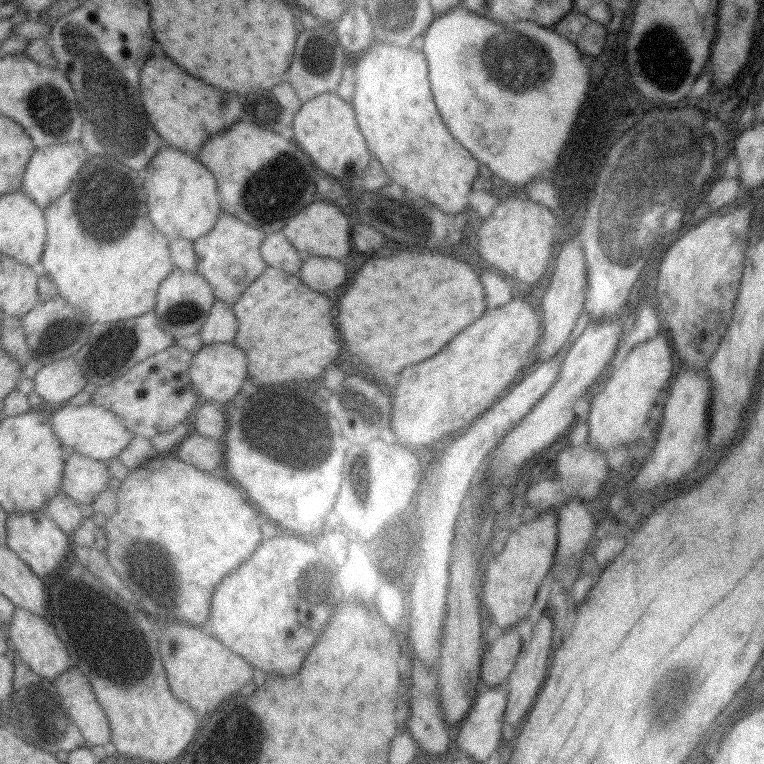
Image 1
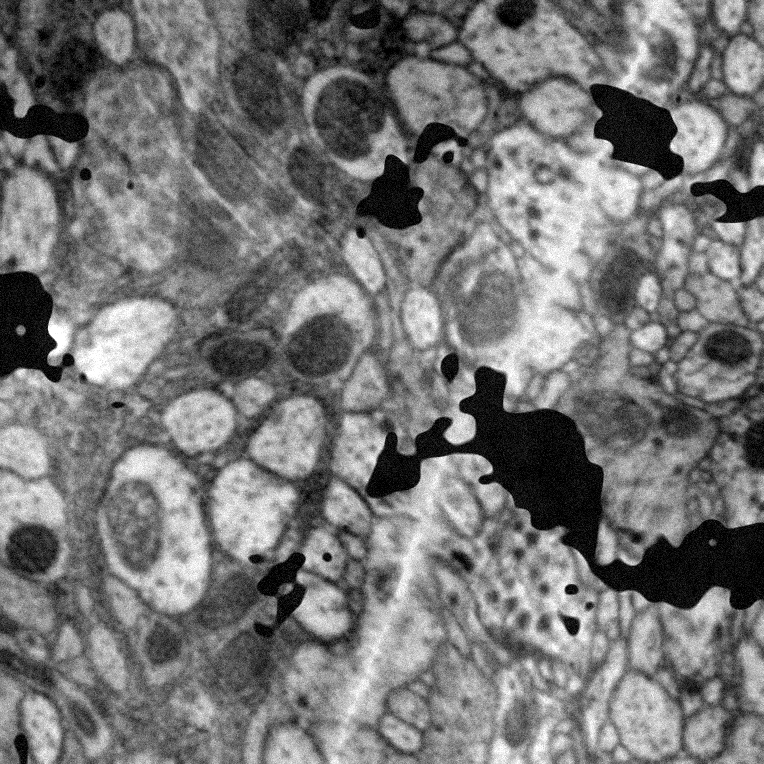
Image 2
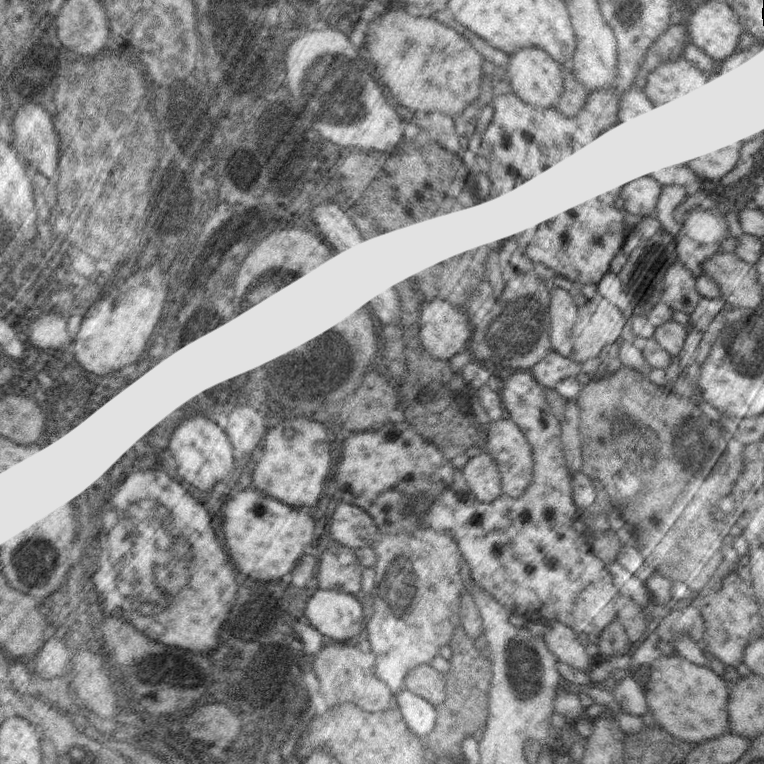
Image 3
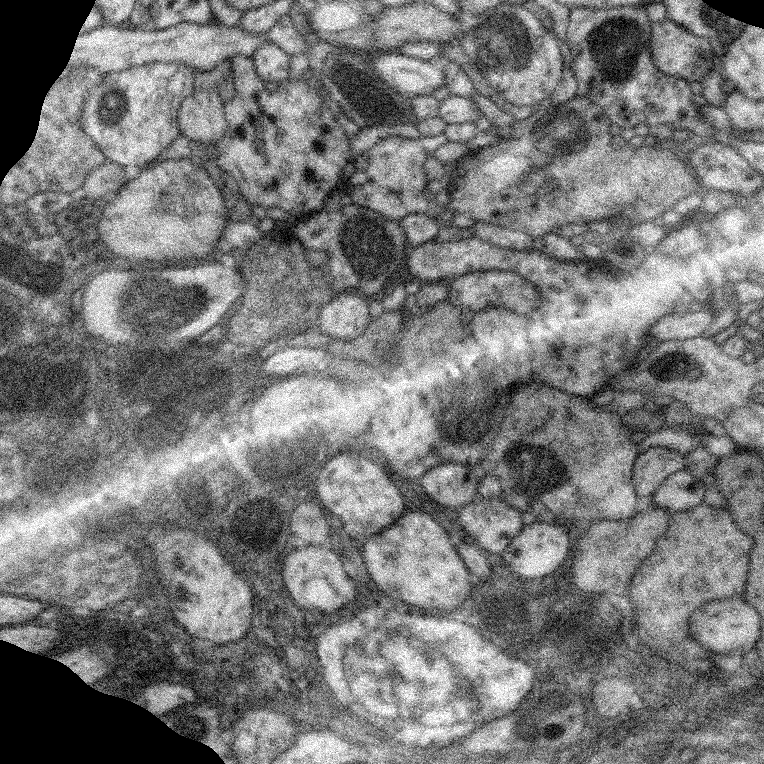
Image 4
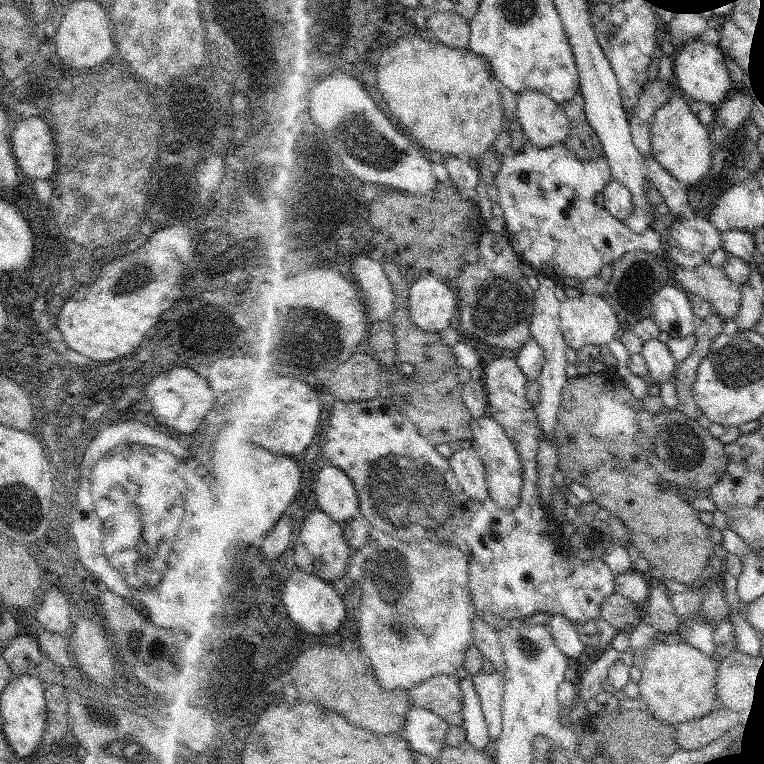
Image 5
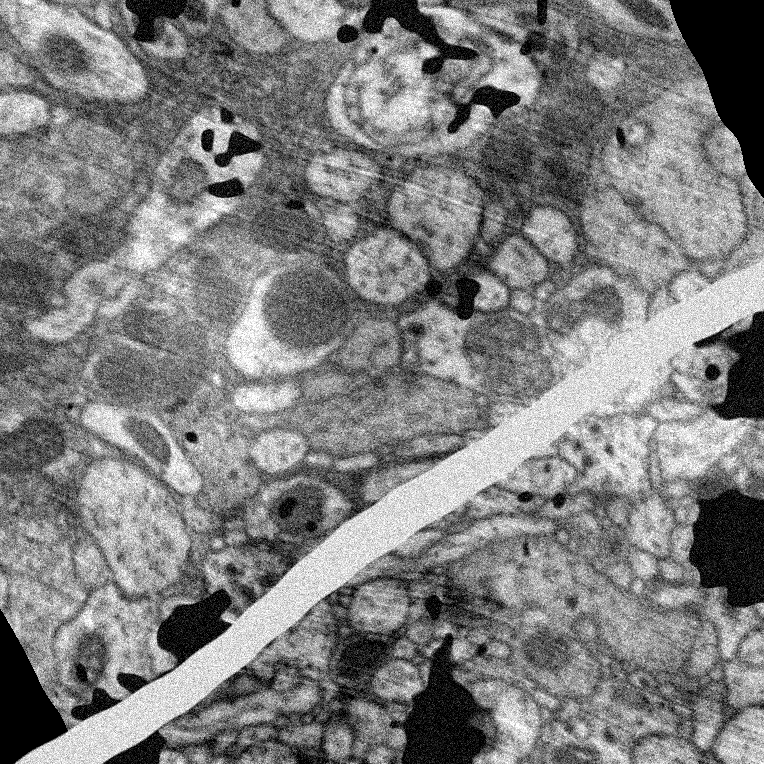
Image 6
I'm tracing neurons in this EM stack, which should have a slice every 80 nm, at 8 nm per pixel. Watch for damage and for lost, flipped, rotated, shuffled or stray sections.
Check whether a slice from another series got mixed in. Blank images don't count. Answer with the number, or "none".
1

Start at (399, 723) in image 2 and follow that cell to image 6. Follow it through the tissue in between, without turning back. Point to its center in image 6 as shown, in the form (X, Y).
(691, 288)

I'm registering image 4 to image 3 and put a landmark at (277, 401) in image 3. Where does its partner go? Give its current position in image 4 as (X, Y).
(302, 481)

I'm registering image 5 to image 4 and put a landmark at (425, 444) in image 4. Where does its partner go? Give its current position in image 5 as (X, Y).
(359, 458)

